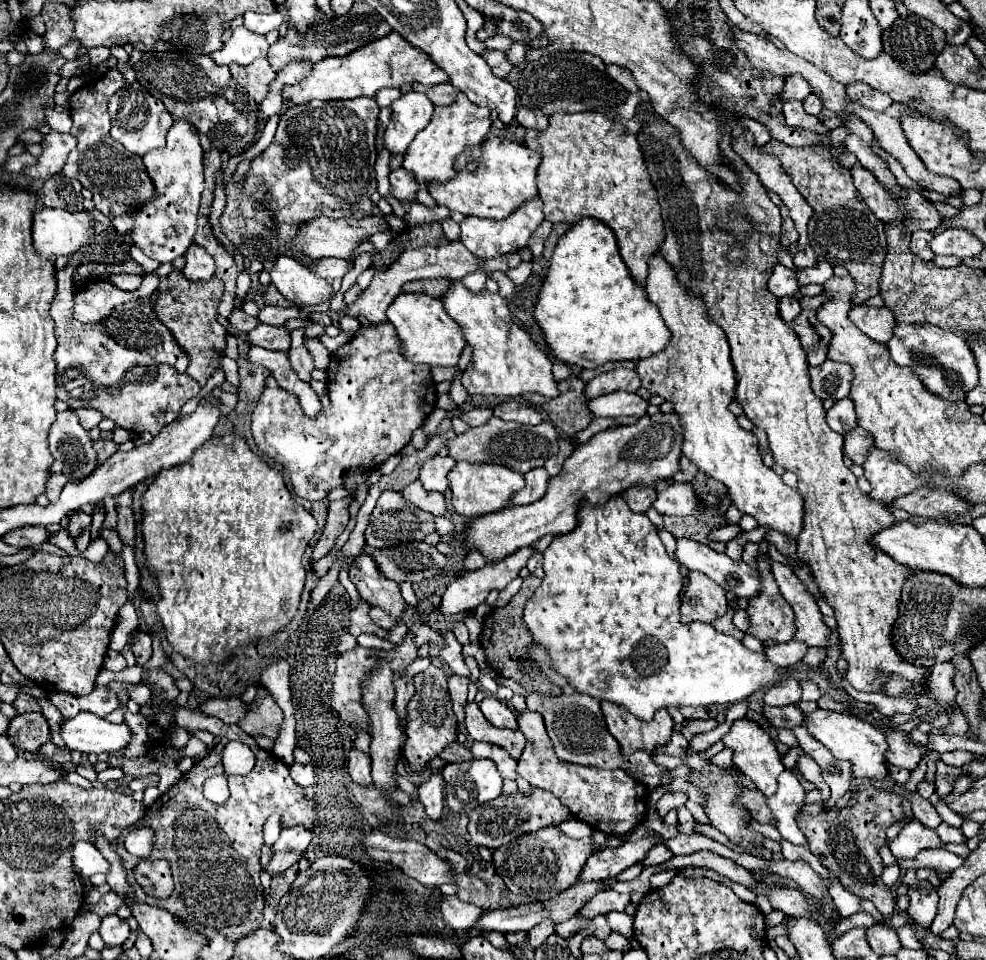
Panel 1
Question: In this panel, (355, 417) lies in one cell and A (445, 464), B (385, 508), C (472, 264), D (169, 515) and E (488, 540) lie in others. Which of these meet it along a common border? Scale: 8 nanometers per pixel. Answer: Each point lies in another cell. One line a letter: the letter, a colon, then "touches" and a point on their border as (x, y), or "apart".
A: apart
B: apart
C: touches (380, 323)
D: touches (266, 460)
E: apart

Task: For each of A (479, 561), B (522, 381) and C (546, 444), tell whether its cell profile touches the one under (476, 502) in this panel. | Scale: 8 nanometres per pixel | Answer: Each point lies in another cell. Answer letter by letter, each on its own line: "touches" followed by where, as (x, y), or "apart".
A: apart
B: apart
C: touches (491, 464)

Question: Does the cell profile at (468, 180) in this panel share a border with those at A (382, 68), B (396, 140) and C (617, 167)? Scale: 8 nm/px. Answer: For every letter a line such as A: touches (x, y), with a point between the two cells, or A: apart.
A: apart
B: apart
C: touches (539, 164)

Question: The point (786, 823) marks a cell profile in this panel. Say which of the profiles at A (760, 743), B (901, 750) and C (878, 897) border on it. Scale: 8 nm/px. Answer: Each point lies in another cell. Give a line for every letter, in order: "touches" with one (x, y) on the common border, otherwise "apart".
A: touches (777, 783)
B: apart
C: touches (800, 829)

